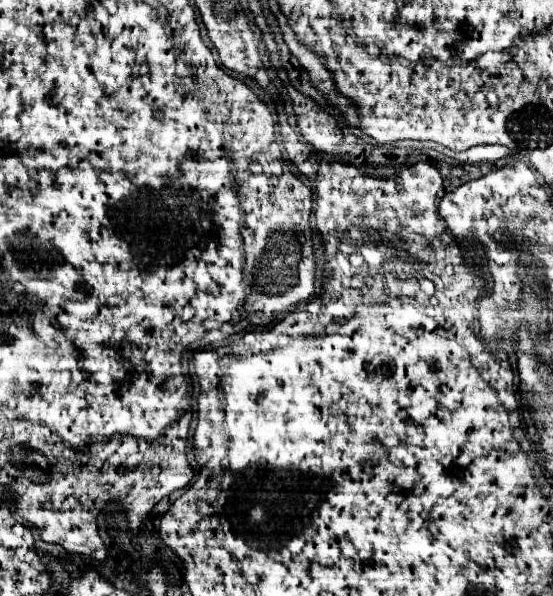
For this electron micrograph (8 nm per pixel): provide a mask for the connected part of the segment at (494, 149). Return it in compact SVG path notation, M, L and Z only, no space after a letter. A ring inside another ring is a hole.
M480 144L480 146L472 146L470 150L466 150L466 160L468 162L492 162L498 160L502 156L506 156L508 148L500 146L500 144Z

